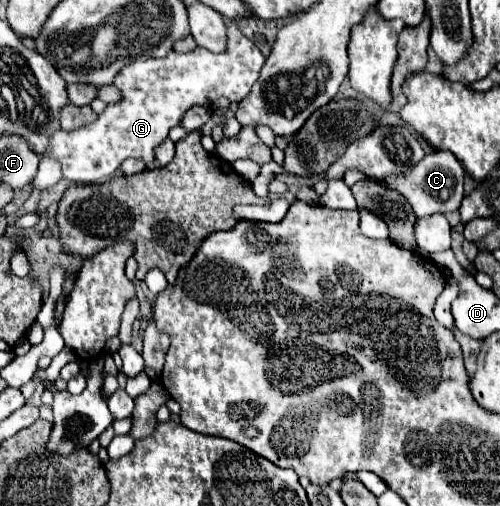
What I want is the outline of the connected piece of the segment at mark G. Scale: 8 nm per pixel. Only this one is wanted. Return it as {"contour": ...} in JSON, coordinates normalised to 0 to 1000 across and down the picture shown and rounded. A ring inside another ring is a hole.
{"contour":[[[480,36],[456,40],[456,87],[444,107],[392,95],[360,107],[336,103],[328,115],[268,119],[236,142],[228,170],[240,178],[240,198],[212,206],[208,221],[188,241],[160,249],[148,261],[112,257],[96,273],[96,292],[80,312],[108,312],[124,328],[124,348],[148,364],[200,364],[232,344],[252,312],[284,316],[304,328],[308,296],[336,273],[344,249],[360,249],[372,217],[384,209],[424,209],[440,194],[480,202],[528,130],[532,115],[510,87],[476,55]]]}

